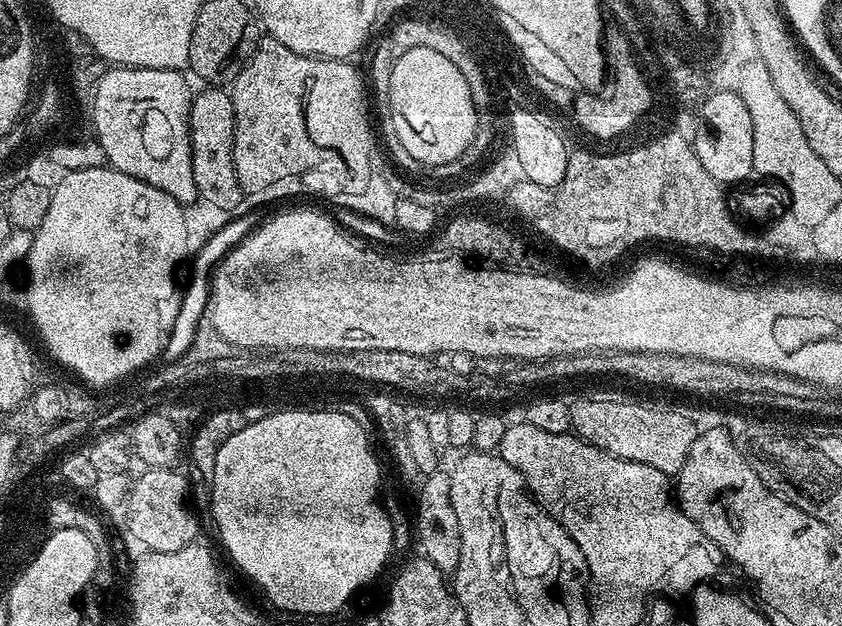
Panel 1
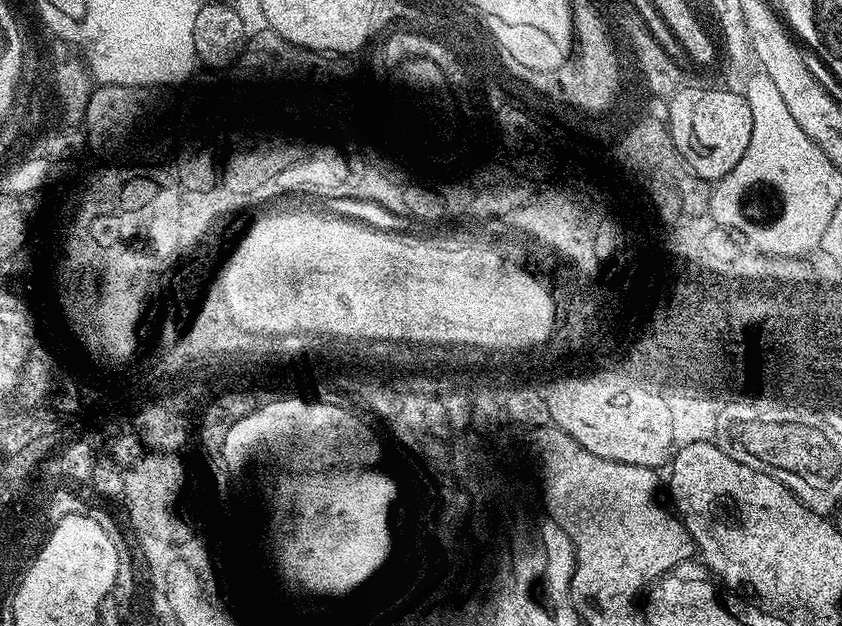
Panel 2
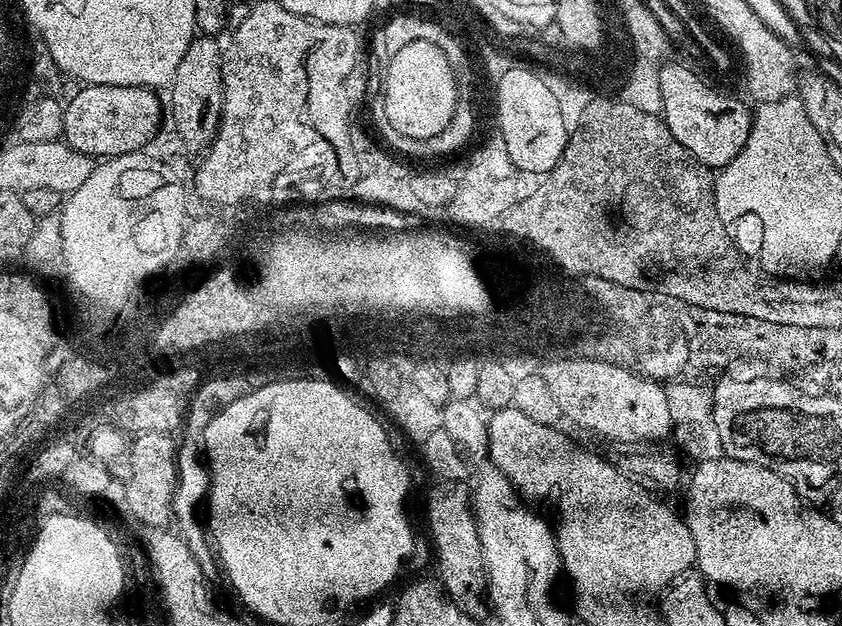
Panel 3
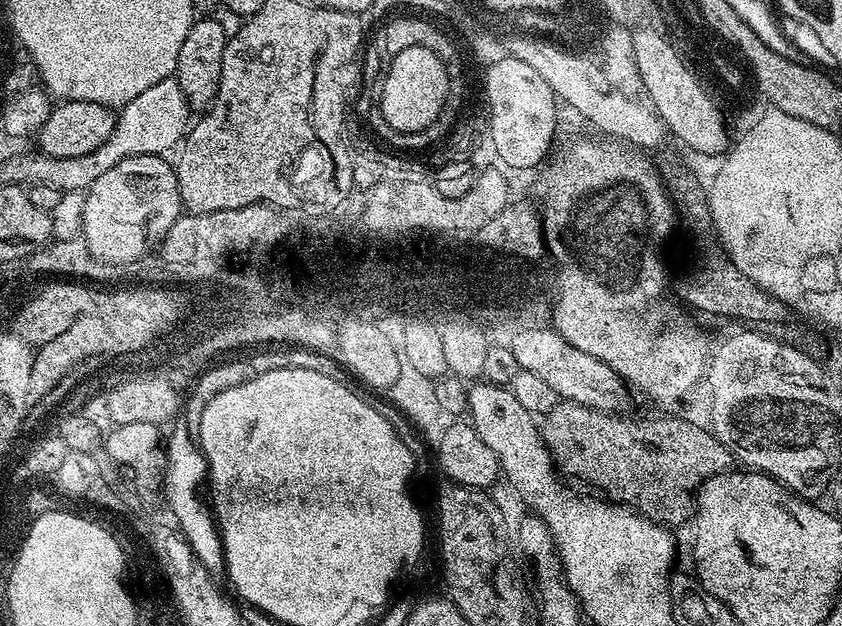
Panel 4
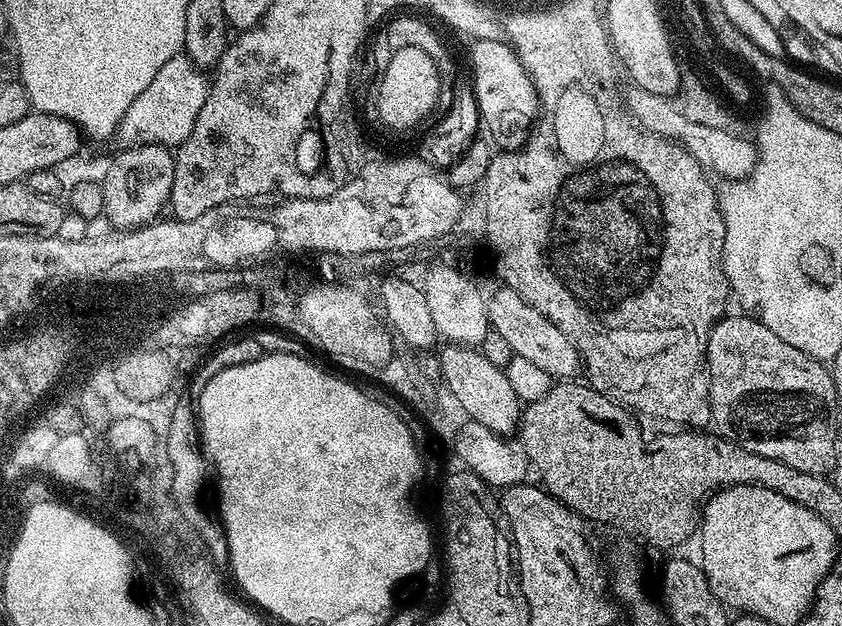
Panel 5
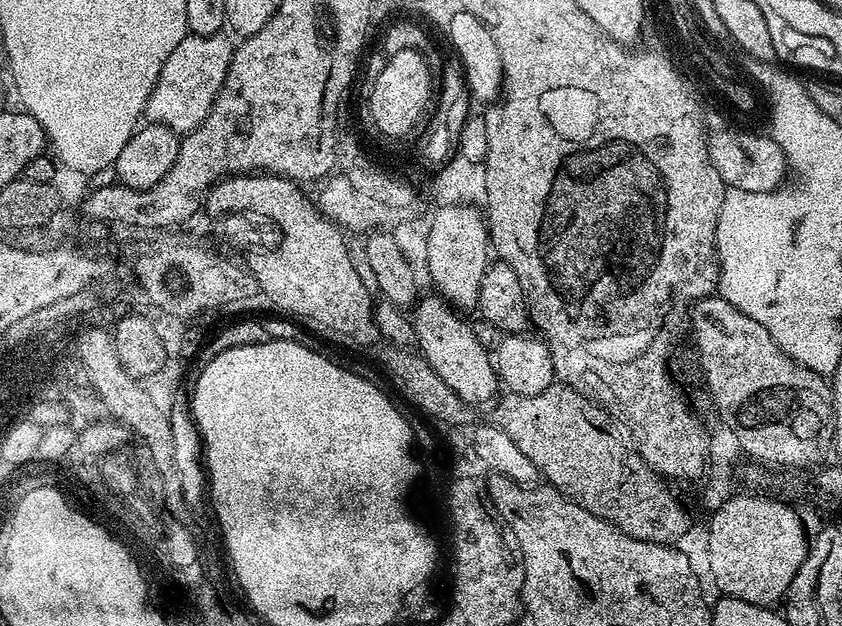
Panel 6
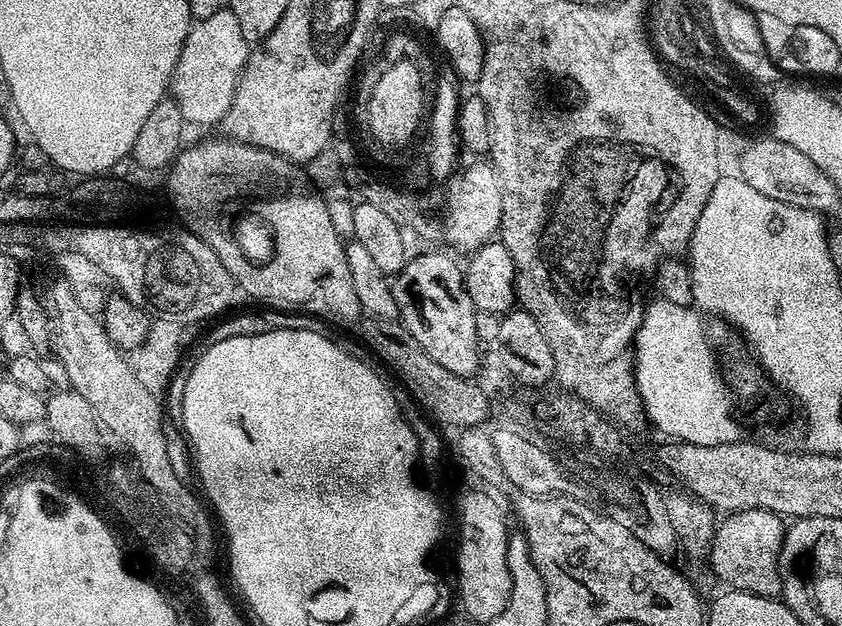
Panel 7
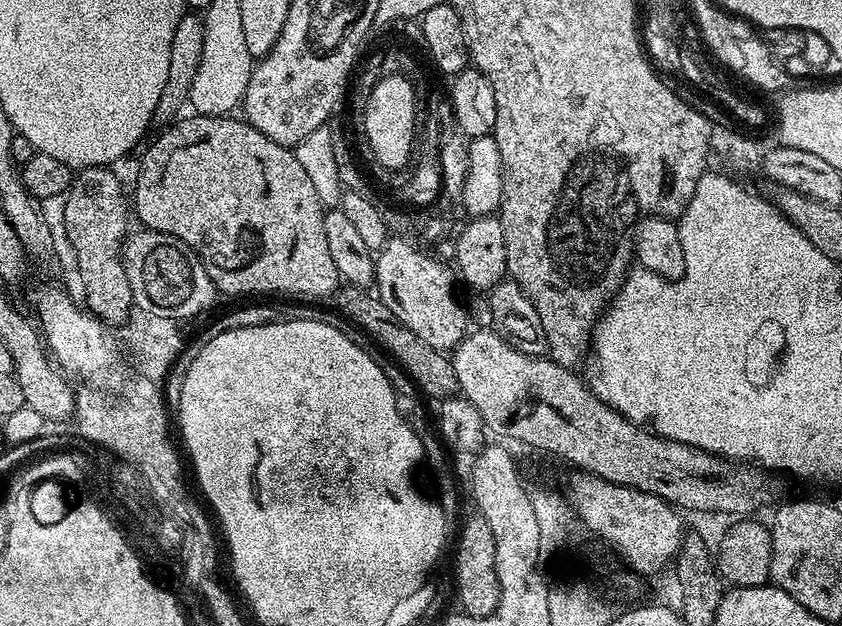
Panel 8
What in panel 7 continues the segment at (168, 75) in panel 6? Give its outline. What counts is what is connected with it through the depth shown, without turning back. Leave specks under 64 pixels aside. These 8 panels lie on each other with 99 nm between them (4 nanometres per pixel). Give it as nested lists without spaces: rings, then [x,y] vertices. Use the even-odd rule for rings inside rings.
[[[226,6],[210,14],[210,18],[202,18],[193,23],[182,46],[182,54],[178,54],[176,70],[170,81],[171,95],[178,110],[182,110],[185,122],[189,125],[219,125],[223,121],[226,110],[230,110],[236,83],[240,81],[249,51],[250,45],[246,38],[242,38],[238,18],[234,18]]]

